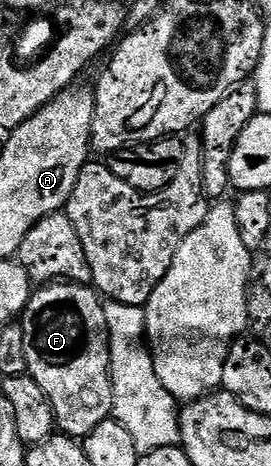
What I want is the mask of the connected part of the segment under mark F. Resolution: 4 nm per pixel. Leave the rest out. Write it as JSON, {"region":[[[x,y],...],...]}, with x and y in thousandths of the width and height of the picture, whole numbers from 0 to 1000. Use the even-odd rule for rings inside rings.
{"region":[[[166,607],[148,614],[151,620],[111,635],[107,646],[92,652],[92,670],[74,674],[70,695],[85,702],[85,747],[100,751],[100,788],[107,790],[103,807],[159,830],[159,848],[188,865],[196,886],[210,895],[210,921],[244,938],[273,942],[310,942],[365,916],[365,908],[406,901],[417,891],[417,815],[402,794],[402,712],[395,710],[395,676],[387,674],[387,646],[365,635],[354,620],[314,607]]]}

